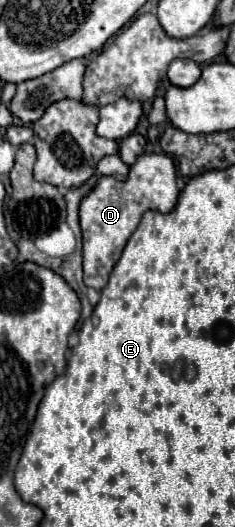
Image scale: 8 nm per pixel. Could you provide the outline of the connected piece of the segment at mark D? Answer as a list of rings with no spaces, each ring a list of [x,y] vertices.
[[[141,155],[135,165],[131,165],[129,177],[117,181],[113,177],[101,177],[97,187],[81,203],[81,231],[83,231],[83,271],[85,285],[101,291],[107,285],[109,273],[115,267],[121,251],[137,229],[141,215],[149,209],[159,213],[169,213],[177,205],[179,187],[175,163],[169,155]]]

